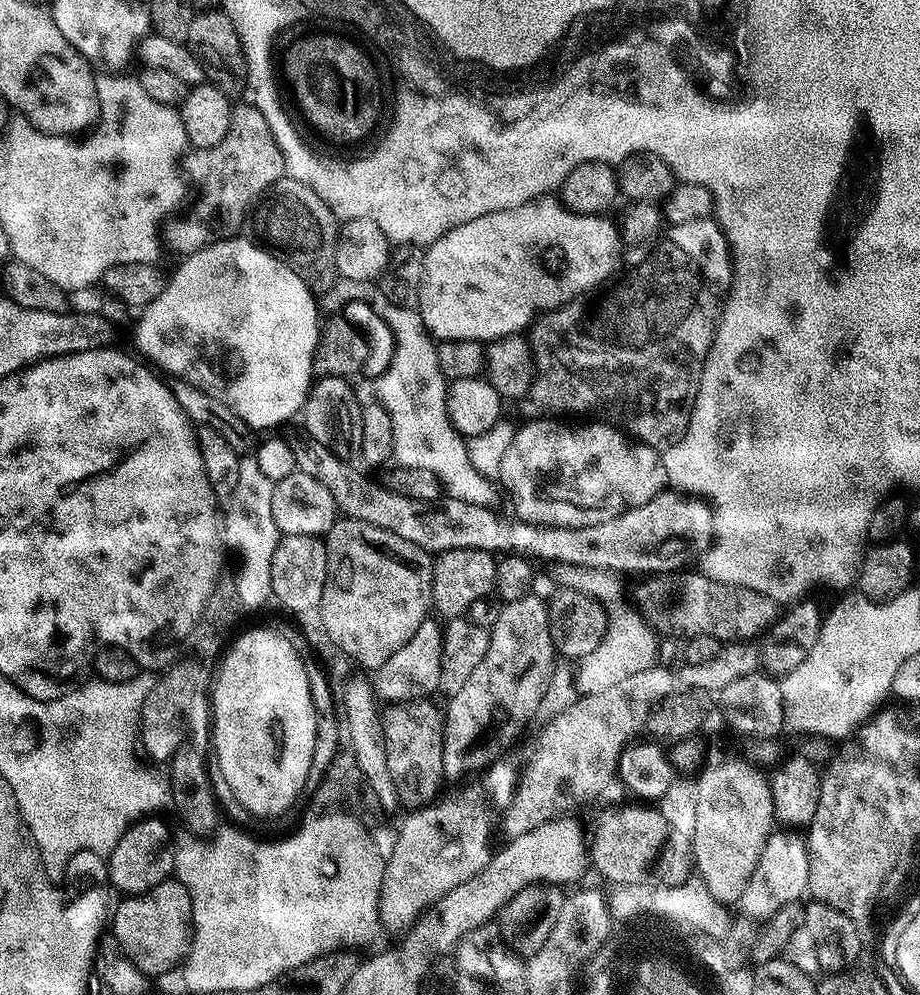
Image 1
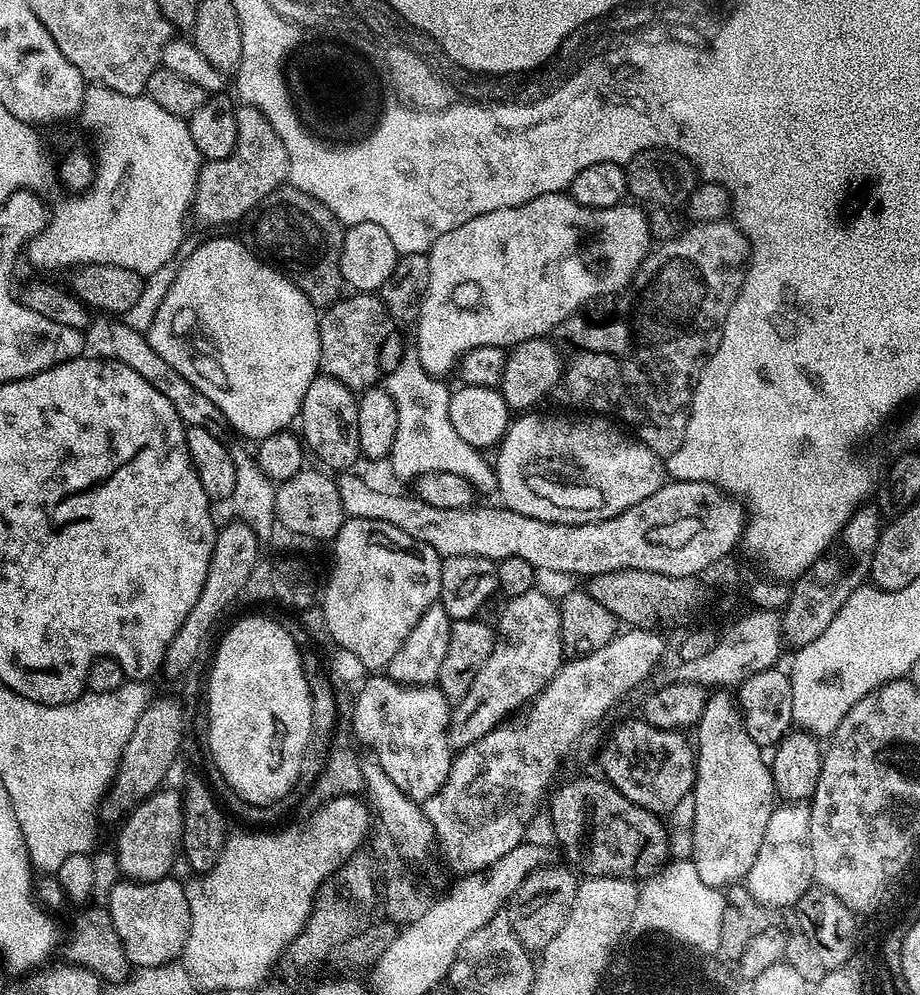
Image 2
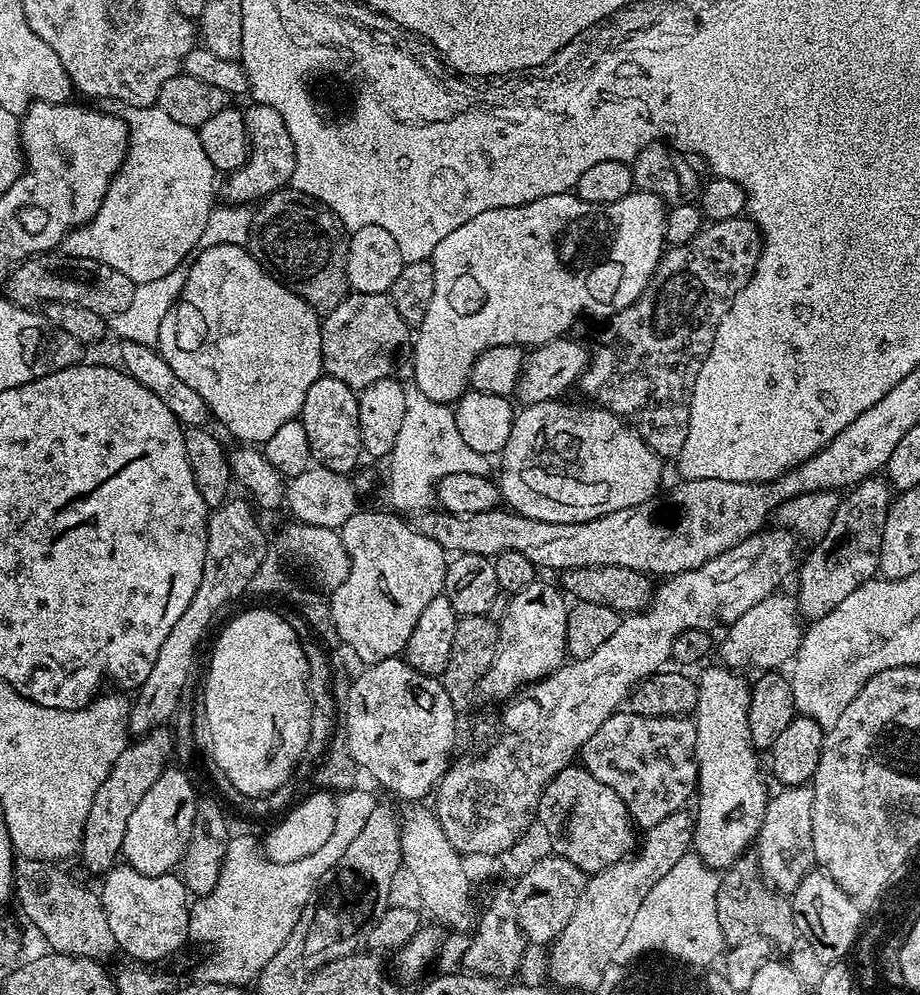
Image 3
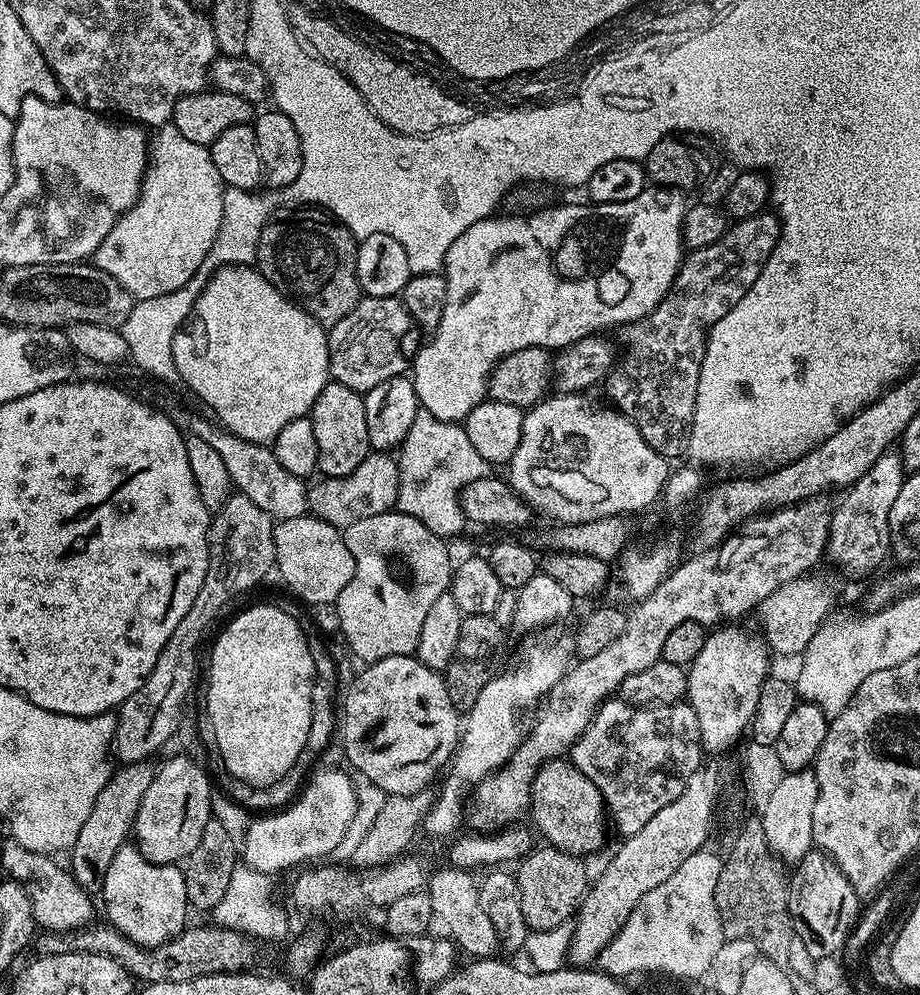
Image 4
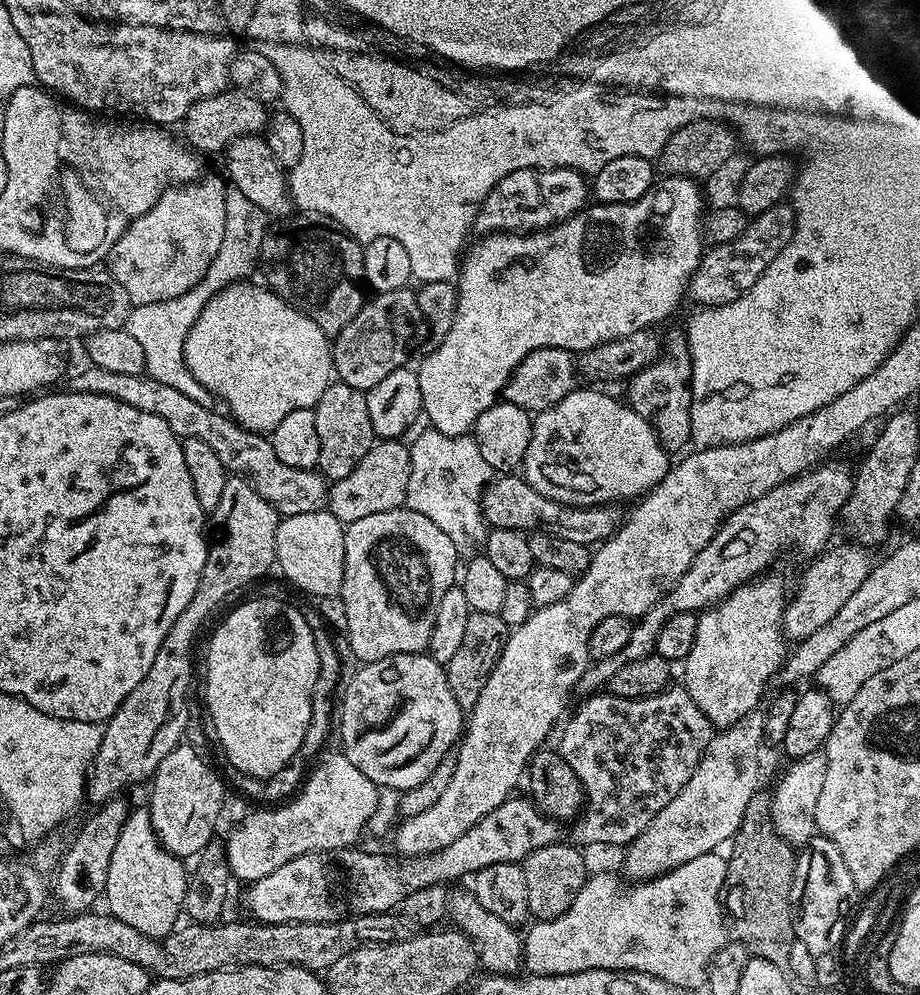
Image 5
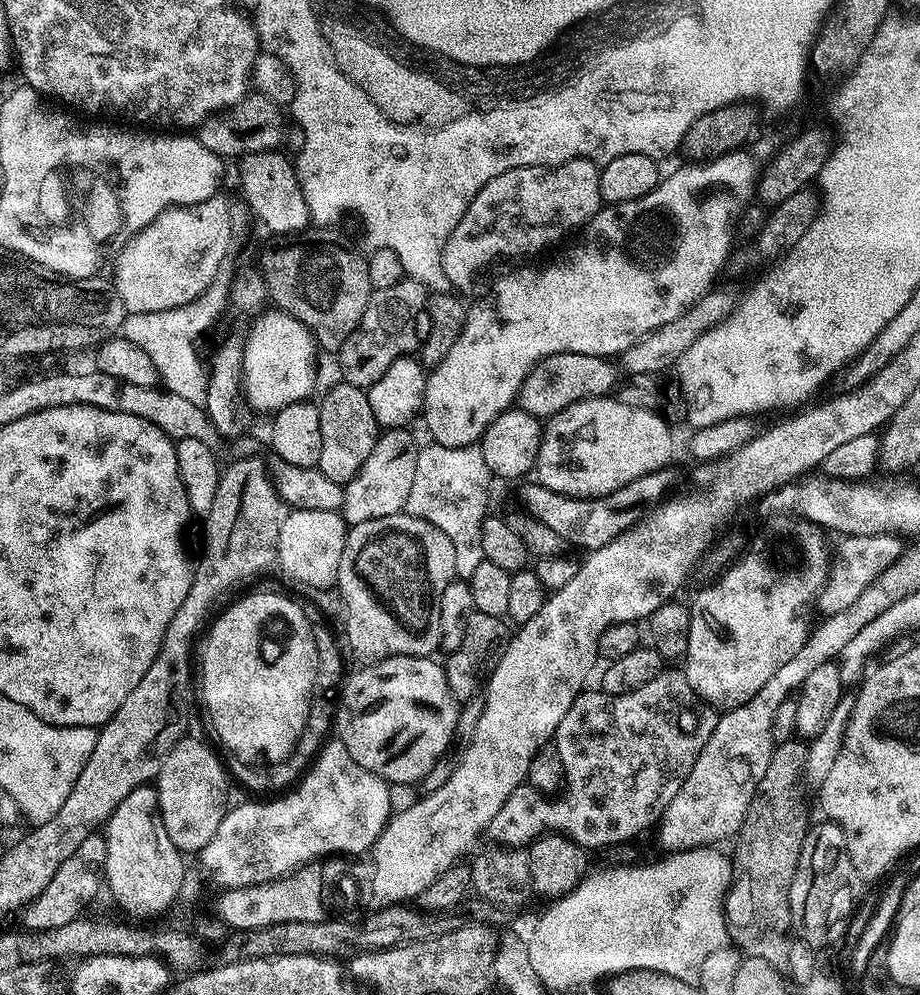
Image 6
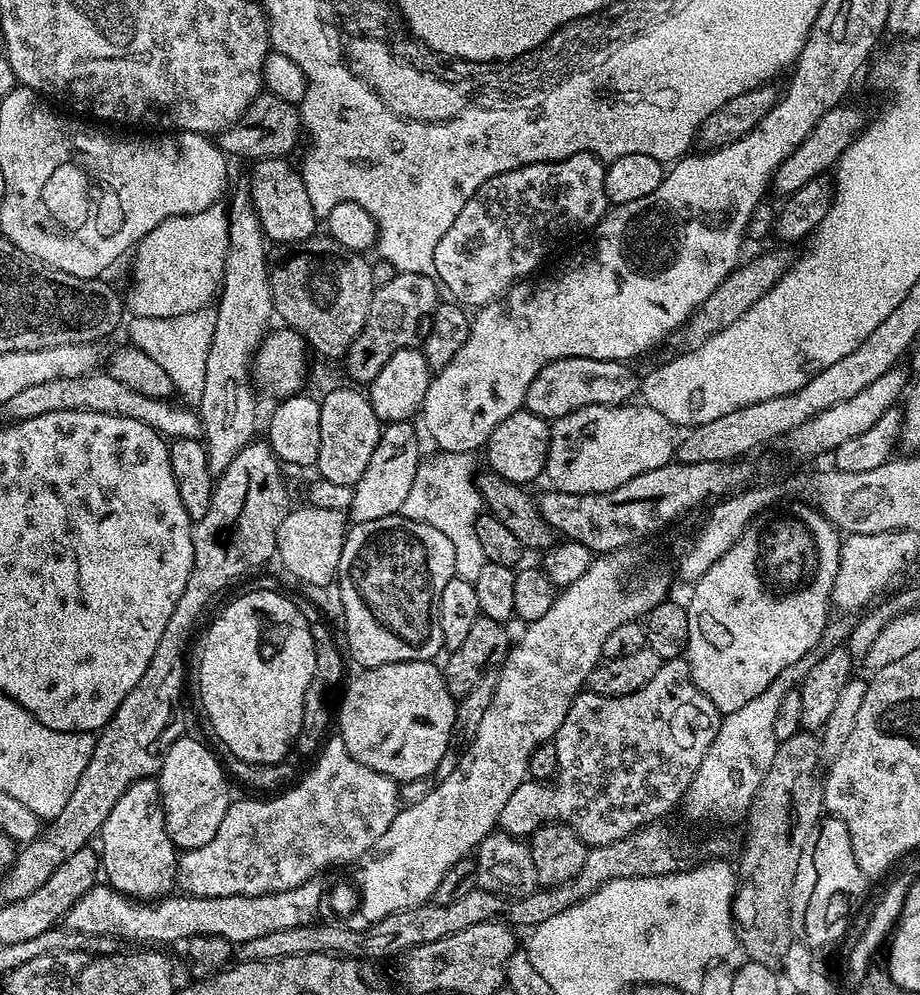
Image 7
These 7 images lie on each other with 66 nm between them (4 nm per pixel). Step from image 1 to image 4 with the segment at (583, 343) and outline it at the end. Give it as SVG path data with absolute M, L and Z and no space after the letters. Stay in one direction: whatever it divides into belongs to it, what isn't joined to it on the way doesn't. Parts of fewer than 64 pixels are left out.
M765 210L758 213L757 216L751 216L745 220L737 220L733 223L724 234L717 241L711 242L710 245L704 248L694 249L685 255L684 261L680 263L678 274L674 278L674 282L670 286L670 290L662 298L662 302L650 313L645 319L639 322L633 322L623 325L619 329L620 340L619 343L624 343L622 352L622 359L618 366L613 367L607 381L606 389L608 388L607 399L611 401L617 412L621 412L626 418L630 418L630 422L634 422L634 426L638 426L638 430L642 434L642 438L646 438L646 442L650 446L654 446L654 450L658 454L662 454L664 459L672 462L675 461L675 456L684 456L688 450L688 439L692 433L692 423L694 422L694 406L696 405L696 395L698 394L698 374L702 370L702 358L704 357L704 341L708 335L708 329L712 325L717 324L723 316L731 310L734 305L741 300L745 294L750 290L750 286L754 286L754 282L758 278L758 274L762 270L762 266L770 258L770 254L774 250L774 246L780 241L780 217L776 215L775 211Z

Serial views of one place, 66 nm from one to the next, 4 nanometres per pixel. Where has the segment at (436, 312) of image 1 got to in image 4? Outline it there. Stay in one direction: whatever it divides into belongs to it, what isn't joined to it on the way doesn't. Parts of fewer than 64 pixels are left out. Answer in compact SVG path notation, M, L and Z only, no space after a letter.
M648 186L638 198L630 202L618 202L617 204L598 204L583 202L584 204L560 204L557 208L544 208L533 211L531 214L516 214L520 216L500 216L493 214L486 220L474 222L470 230L458 234L454 242L447 245L443 253L444 267L442 275L446 282L446 306L442 310L440 325L431 333L428 345L417 354L416 360L410 364L410 379L414 390L420 399L420 407L425 412L434 414L439 420L451 420L462 422L486 399L488 395L488 375L496 368L496 363L504 356L514 354L518 350L526 350L530 346L559 350L568 348L578 343L582 338L603 333L604 328L615 329L633 322L645 319L660 305L662 298L670 290L674 278L680 269L680 263L684 261L686 247L684 243L684 215L686 211L685 193L674 188L662 188Z

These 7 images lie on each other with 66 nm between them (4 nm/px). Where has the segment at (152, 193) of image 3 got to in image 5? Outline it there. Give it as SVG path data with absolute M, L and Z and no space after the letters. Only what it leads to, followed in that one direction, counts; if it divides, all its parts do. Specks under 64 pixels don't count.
M205 175L183 186L170 186L154 207L123 232L110 253L110 271L127 291L133 305L146 305L178 297L203 278L223 242L226 220L223 177Z

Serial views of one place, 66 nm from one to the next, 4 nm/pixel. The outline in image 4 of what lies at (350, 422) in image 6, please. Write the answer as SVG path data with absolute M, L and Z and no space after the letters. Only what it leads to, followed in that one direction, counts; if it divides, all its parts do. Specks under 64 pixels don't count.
M329 382L322 390L322 394L318 394L310 419L318 441L317 469L325 477L349 476L351 472L358 470L358 466L368 457L370 451L363 395L341 384Z

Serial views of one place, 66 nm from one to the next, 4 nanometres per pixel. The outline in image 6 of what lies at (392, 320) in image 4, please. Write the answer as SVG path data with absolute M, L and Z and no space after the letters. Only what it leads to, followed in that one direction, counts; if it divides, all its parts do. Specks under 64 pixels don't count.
M401 279L396 285L388 289L375 289L366 306L366 314L358 322L358 326L342 342L338 353L340 359L340 376L343 383L367 389L390 370L393 362L398 358L411 356L422 343L421 333L416 333L416 319L421 319L425 311L430 292L422 286L422 282Z

